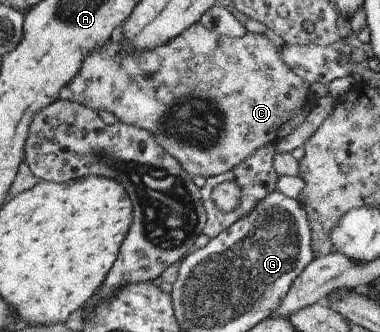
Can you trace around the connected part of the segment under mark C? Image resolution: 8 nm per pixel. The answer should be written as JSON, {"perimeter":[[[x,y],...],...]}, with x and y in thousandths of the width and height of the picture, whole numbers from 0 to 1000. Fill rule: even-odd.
{"perimeter":[[[521,63],[508,69],[468,102],[468,111],[447,117],[421,136],[421,142],[405,142],[405,148],[347,148],[347,154],[321,148],[326,130],[313,120],[311,108],[300,108],[295,117],[284,120],[263,148],[253,148],[247,160],[216,172],[216,196],[205,208],[205,220],[189,232],[189,238],[171,256],[184,268],[189,280],[189,307],[221,316],[242,334],[284,334],[295,340],[300,352],[308,352],[321,370],[337,370],[337,377],[353,377],[368,389],[384,389],[405,425],[437,452],[437,461],[447,461],[468,497],[489,515],[497,530],[532,527],[532,533],[545,536],[553,530],[566,530],[584,524],[595,515],[605,515],[613,503],[621,503],[632,485],[642,485],[653,467],[663,467],[663,458],[700,431],[724,434],[742,413],[763,407],[771,389],[779,389],[811,337],[816,322],[811,322],[811,262],[813,250],[805,250],[800,238],[784,232],[771,214],[763,214],[742,172],[737,172],[737,142],[721,136],[716,123],[705,123],[695,102],[674,102],[663,96],[647,96],[639,108],[624,114],[608,114],[592,105],[579,105],[576,99],[558,99],[547,87],[537,87],[537,78]]]}

